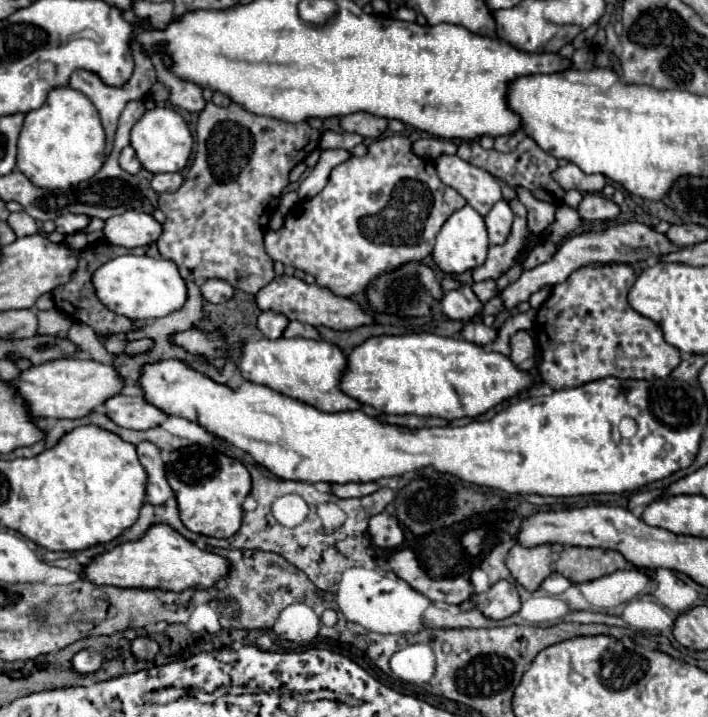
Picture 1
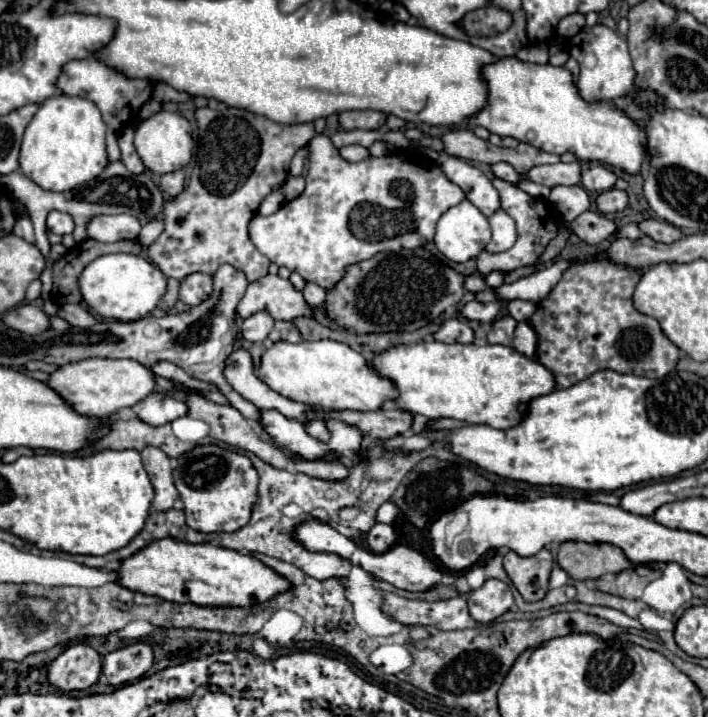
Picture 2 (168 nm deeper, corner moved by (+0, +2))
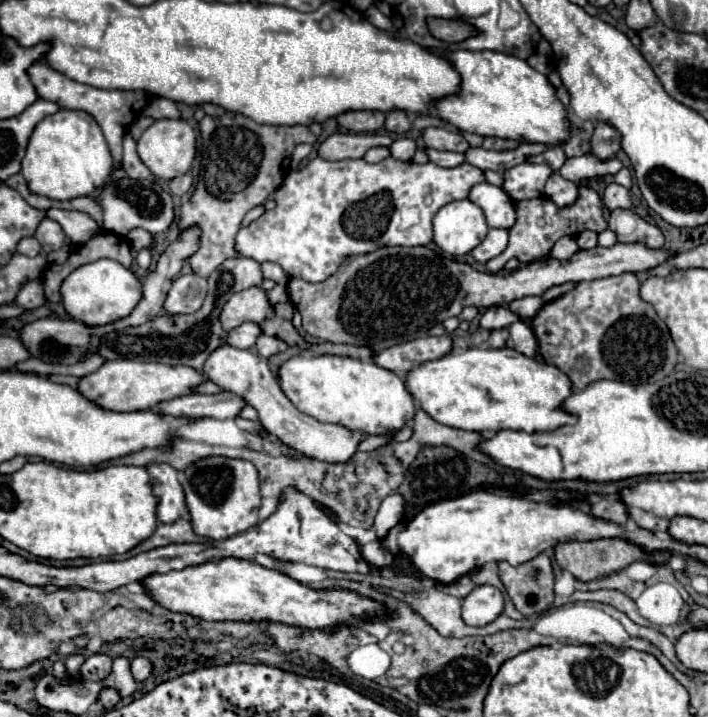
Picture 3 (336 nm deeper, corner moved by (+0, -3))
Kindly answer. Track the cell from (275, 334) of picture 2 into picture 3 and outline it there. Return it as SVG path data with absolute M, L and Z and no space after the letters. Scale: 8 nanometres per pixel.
M261 335L257 339L257 351L261 357L271 357L275 353L283 353L287 351L287 343L283 339L277 339L277 337L269 337L269 335Z

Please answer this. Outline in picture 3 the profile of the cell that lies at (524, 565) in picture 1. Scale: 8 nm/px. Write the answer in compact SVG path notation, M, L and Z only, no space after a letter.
M539 553L535 559L523 563L523 565L509 565L509 563L499 563L499 577L513 601L513 605L525 615L535 615L535 613L543 613L549 609L549 605L553 603L553 567L551 567L551 559L545 553Z

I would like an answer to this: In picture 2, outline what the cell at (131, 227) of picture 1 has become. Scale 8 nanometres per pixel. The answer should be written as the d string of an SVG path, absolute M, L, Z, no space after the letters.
M129 214L117 216L93 216L87 224L87 236L99 242L117 242L117 240L133 240L141 232L141 224L137 218Z

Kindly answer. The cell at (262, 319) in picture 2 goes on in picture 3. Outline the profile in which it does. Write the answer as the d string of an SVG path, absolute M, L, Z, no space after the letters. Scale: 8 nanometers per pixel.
M243 323L241 327L235 327L233 331L229 331L229 345L239 347L239 349L251 349L259 335L261 335L261 327L257 323Z

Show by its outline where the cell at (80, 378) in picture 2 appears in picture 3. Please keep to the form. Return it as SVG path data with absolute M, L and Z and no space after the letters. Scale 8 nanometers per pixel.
M121 359L121 361L105 361L97 371L81 377L77 391L105 411L123 413L123 411L145 411L155 407L159 401L187 395L201 381L203 375L197 375L197 371L193 371L191 367L165 367L161 363L137 363L133 359Z

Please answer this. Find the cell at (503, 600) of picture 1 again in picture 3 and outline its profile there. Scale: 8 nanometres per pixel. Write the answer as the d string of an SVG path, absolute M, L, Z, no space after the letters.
M475 587L463 599L463 619L473 627L485 627L503 613L503 595L497 587Z

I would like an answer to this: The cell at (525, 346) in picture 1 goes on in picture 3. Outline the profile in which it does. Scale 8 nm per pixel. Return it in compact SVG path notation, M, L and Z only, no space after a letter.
M515 321L509 327L509 331L511 331L511 335L507 339L507 347L515 349L515 351L519 351L519 353L523 353L527 357L535 357L535 353L537 353L537 339L535 339L531 327L527 323L523 323L523 321Z

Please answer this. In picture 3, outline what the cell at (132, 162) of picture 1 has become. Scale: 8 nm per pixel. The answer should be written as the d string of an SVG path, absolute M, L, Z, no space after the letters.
M129 133L123 139L123 169L131 179L147 179L151 175L151 171L139 159L135 151L135 139Z

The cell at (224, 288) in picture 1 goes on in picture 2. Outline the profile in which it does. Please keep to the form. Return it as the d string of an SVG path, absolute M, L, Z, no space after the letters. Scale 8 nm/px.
M195 272L195 274L189 274L181 280L181 286L179 286L179 300L183 304L189 304L189 306L197 306L201 304L205 298L209 298L213 290L213 278L209 274L201 274L201 272Z

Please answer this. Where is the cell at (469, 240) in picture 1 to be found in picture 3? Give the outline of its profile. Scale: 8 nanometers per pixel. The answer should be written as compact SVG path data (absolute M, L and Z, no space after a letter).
M469 199L447 203L433 217L433 241L435 245L453 255L467 255L487 235L487 221L483 211Z

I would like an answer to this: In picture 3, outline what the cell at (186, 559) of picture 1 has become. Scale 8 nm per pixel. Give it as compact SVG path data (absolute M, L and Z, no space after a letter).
M225 557L201 565L189 565L181 571L151 573L141 585L147 595L161 607L177 613L187 613L203 621L279 621L287 625L325 629L335 625L349 625L353 619L365 619L381 611L377 603L357 593L343 589L315 591L285 573L261 567L247 559Z

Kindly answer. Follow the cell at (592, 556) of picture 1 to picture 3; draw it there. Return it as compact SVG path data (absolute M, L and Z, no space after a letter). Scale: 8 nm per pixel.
M597 539L597 541L583 541L583 543L579 543L579 541L559 543L555 547L555 559L561 569L573 573L579 581L593 581L597 577L607 577L611 573L617 573L617 571L629 567L633 561L653 561L657 565L665 565L669 557L665 553L645 555L639 547L635 547L623 539Z

